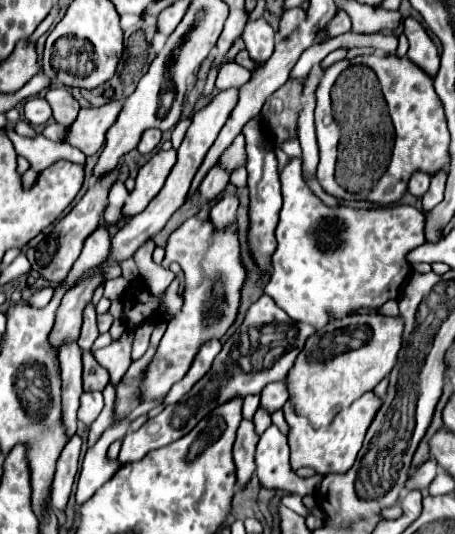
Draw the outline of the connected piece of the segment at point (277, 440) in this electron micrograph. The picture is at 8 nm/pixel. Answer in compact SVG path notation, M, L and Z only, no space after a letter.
M271 424L259 440L255 464L259 484L267 490L283 490L289 494L313 494L323 478L321 474L315 474L315 478L303 480L291 470L287 436L283 436L275 424Z

